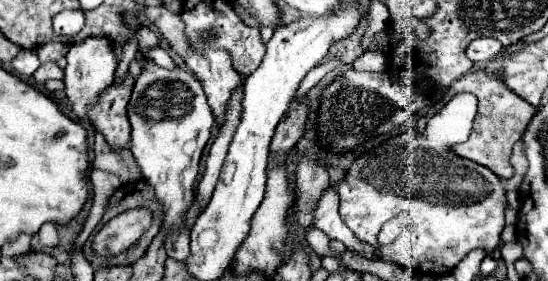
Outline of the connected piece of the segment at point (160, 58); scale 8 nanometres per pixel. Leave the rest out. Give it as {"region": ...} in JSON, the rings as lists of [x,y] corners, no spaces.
{"region":[[[156,46],[156,48],[150,52],[150,56],[152,56],[154,62],[156,62],[158,66],[162,66],[162,68],[168,68],[168,70],[178,68],[176,62],[174,62],[174,58],[172,58],[164,48],[160,48],[160,46]]]}

